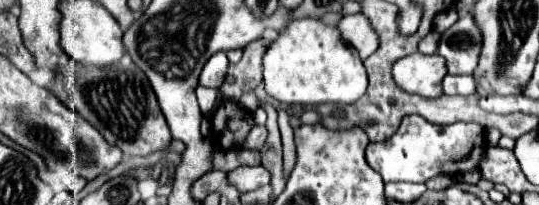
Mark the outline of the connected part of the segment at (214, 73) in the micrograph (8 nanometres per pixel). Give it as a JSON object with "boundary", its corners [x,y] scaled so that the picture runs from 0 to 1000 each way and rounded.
{"boundary":[[[414,249],[403,259],[403,268],[395,268],[395,278],[380,307],[380,327],[377,327],[377,346],[373,346],[369,415],[406,434],[410,405],[414,405],[414,385],[417,385],[421,317],[425,317],[425,298],[421,298],[421,268],[417,268]]]}

